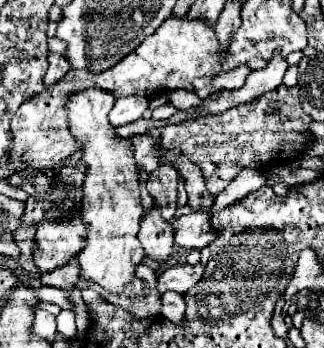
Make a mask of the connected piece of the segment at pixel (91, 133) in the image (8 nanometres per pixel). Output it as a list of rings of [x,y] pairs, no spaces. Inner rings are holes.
[[[88,88],[76,94],[70,94],[66,98],[66,114],[68,114],[68,130],[80,144],[82,162],[86,164],[86,180],[82,186],[84,192],[84,222],[86,222],[86,234],[84,234],[84,248],[80,252],[80,276],[92,282],[98,282],[108,292],[122,292],[122,286],[128,284],[134,276],[136,266],[144,258],[144,250],[136,238],[140,230],[142,220],[142,206],[140,206],[140,192],[138,192],[138,166],[132,158],[132,142],[130,138],[120,138],[116,134],[116,128],[108,122],[108,112],[114,106],[114,96],[108,94],[108,90],[100,88]]]

